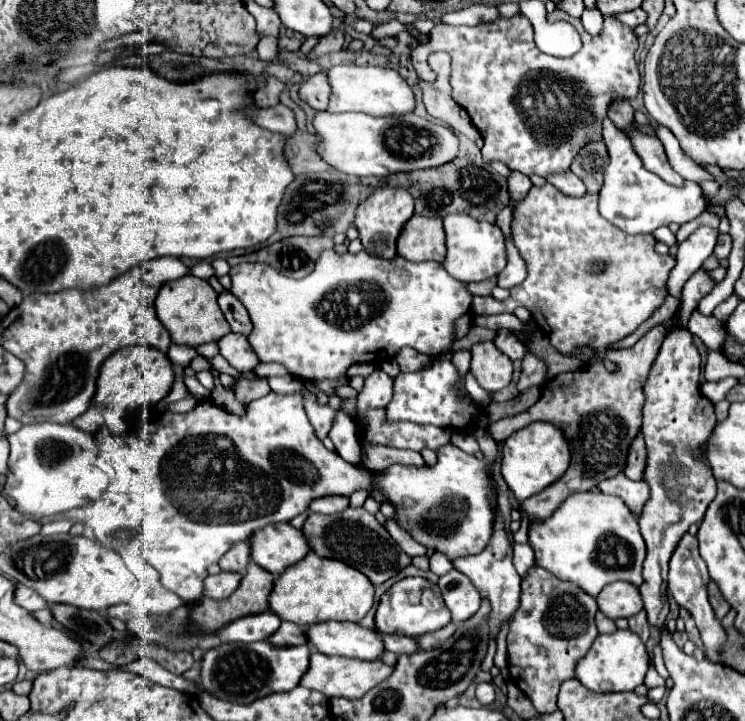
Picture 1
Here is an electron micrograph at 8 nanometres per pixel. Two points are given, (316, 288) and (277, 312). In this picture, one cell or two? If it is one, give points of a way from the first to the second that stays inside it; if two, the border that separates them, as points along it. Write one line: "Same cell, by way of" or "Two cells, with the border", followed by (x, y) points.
Same cell, by way of (296, 297)

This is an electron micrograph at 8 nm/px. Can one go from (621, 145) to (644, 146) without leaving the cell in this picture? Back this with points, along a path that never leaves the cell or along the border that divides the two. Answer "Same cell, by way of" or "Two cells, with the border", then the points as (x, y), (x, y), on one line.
Two cells, with the border (626, 132), (626, 135), (631, 139), (635, 152), (643, 161), (643, 166), (657, 174), (665, 182), (671, 183), (671, 186), (681, 187)

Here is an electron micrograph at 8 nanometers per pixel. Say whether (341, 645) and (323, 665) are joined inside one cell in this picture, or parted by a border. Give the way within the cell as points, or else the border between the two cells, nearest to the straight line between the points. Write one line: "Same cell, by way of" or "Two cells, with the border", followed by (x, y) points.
Two cells, with the border (311, 648), (314, 648), (316, 649), (316, 651), (319, 651), (320, 653), (332, 657), (352, 658), (363, 662), (382, 661)

